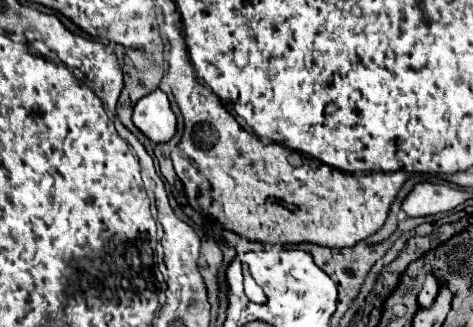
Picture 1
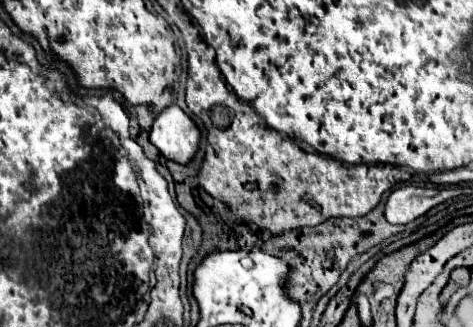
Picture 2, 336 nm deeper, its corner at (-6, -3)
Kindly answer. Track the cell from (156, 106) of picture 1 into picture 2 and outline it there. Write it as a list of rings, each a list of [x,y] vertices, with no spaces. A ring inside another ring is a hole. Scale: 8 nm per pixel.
[[[170,105],[156,117],[150,141],[166,159],[188,165],[200,147],[200,131],[178,105]]]

